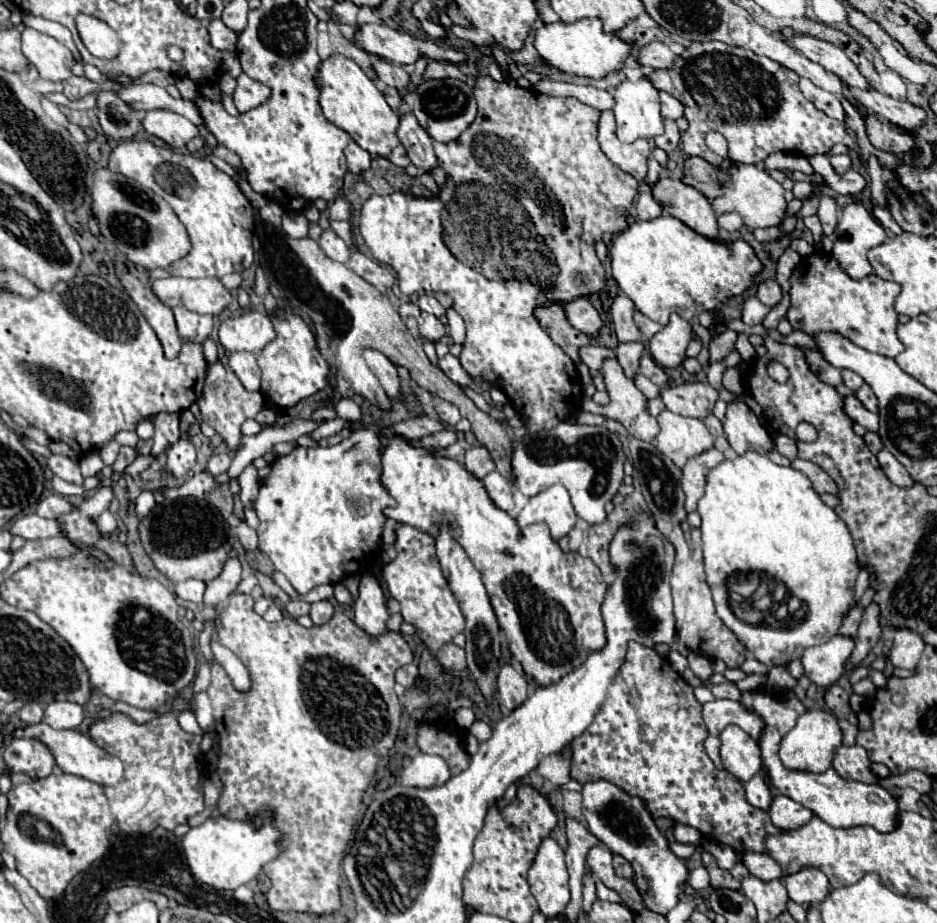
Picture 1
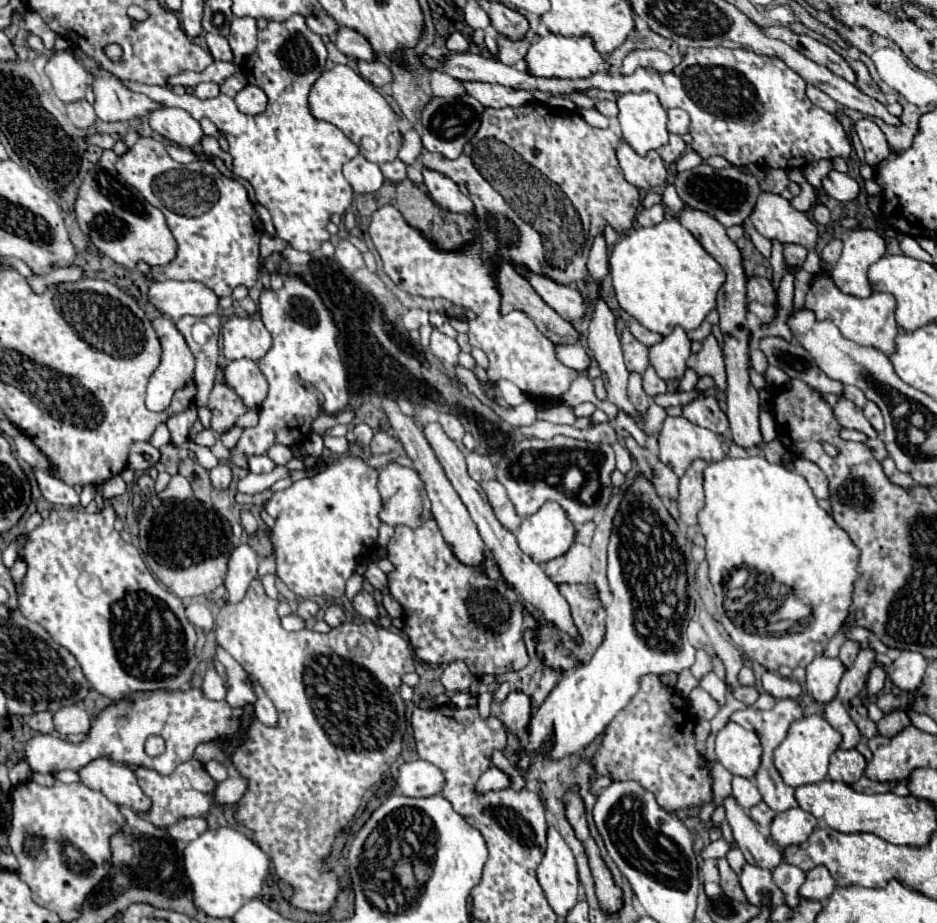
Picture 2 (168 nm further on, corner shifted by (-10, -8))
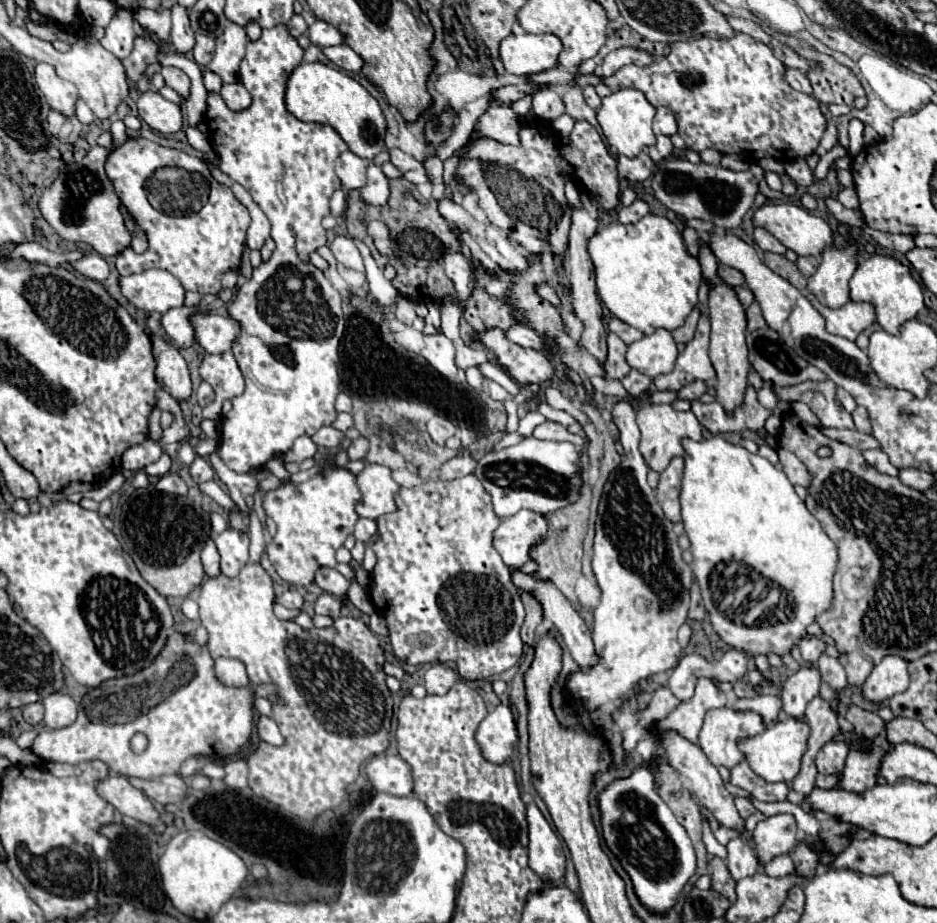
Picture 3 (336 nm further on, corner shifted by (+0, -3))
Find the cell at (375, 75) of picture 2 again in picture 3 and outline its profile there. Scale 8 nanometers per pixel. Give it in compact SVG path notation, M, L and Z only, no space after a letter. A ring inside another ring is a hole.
M346 44L324 48L324 54L328 56L328 60L332 60L336 66L340 66L348 72L362 72L362 68L364 68L364 60Z

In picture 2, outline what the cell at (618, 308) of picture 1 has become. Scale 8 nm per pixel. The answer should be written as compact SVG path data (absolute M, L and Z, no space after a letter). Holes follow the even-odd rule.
M628 329L622 331L622 351L624 351L624 363L630 373L644 373L650 365L648 361L648 347L636 341Z

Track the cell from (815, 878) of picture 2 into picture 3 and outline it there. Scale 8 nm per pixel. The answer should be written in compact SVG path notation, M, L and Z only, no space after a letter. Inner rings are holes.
M800 840L796 850L794 850L794 864L796 864L796 874L810 880L816 874L816 868L820 864L818 854L810 848L810 844L806 840Z

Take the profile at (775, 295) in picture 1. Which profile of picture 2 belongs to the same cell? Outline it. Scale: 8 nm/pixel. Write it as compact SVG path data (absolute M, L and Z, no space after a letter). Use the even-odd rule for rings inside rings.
M748 277L748 297L764 303L764 305L772 305L776 301L776 293L772 289L772 283L764 277Z

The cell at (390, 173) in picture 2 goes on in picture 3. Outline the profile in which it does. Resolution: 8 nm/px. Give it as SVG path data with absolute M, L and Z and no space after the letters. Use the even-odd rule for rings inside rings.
M370 162L370 166L368 166L368 184L360 192L362 192L362 198L368 204L386 204L390 190L388 190L388 178L382 172L382 166Z

